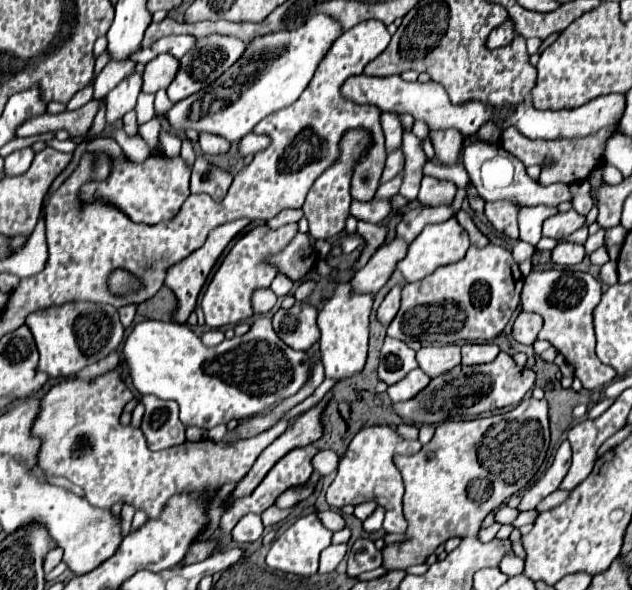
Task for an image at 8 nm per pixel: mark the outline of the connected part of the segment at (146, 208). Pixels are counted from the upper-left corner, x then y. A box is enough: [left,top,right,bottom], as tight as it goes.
[80,154,190,224]

